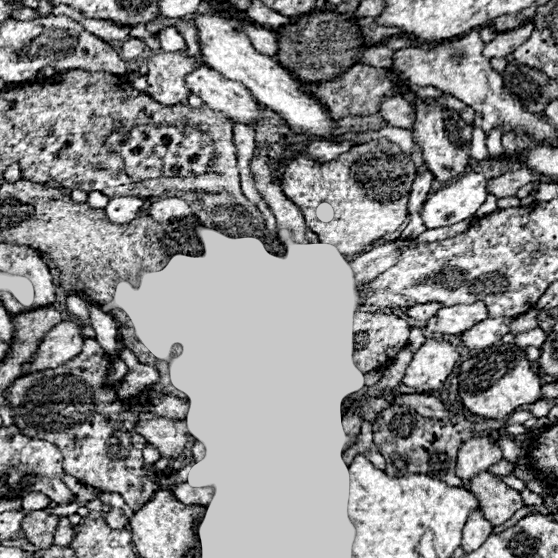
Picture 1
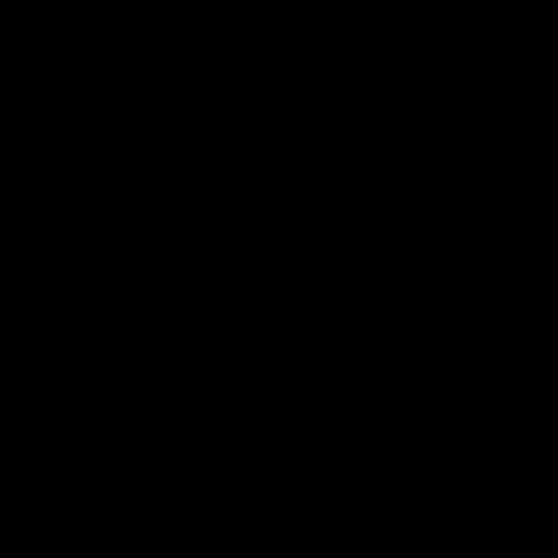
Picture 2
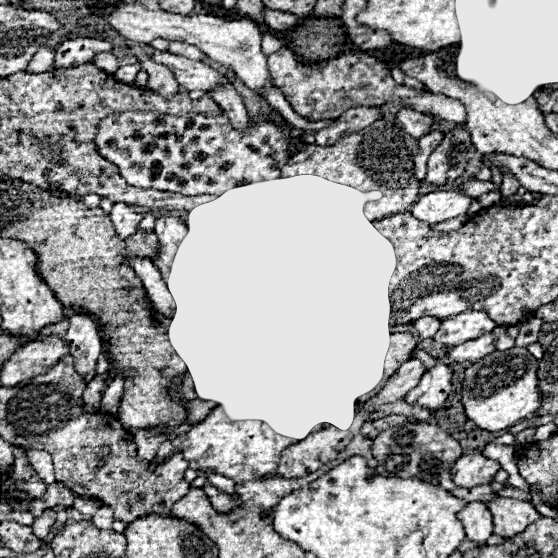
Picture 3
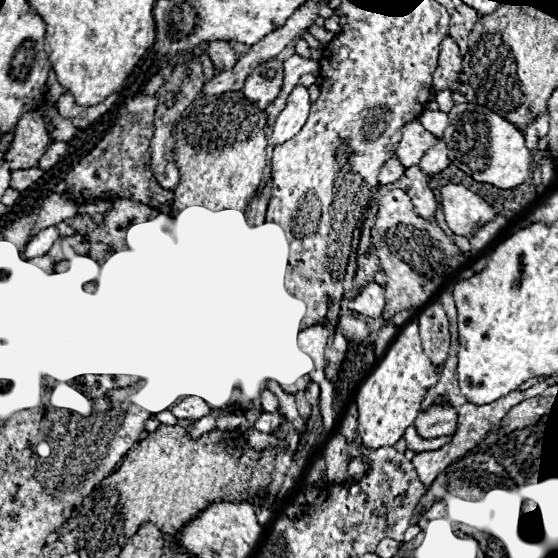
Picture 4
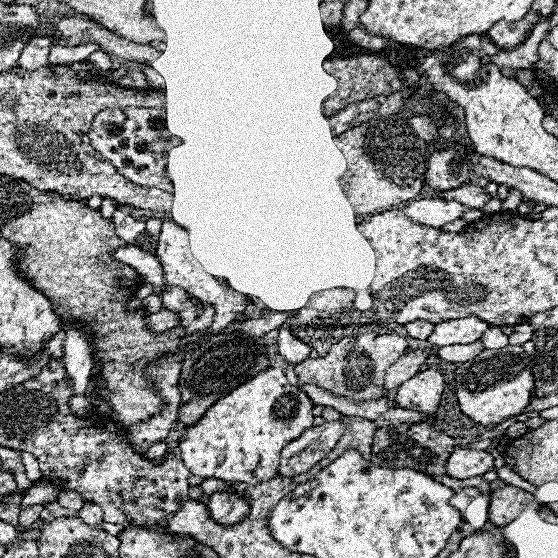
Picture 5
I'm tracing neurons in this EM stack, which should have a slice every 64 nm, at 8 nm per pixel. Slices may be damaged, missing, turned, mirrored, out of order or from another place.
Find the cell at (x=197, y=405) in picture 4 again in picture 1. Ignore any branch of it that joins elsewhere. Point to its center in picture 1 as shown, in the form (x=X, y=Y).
(x=122, y=210)

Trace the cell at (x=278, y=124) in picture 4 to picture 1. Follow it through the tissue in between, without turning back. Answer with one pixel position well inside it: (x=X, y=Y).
(x=450, y=207)

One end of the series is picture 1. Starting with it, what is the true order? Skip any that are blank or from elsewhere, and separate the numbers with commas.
1, 3, 5, 4

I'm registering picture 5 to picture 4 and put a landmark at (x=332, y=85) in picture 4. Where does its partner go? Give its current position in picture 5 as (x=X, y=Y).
(x=472, y=237)

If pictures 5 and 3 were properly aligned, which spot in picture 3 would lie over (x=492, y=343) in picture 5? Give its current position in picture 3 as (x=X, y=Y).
(x=497, y=342)

